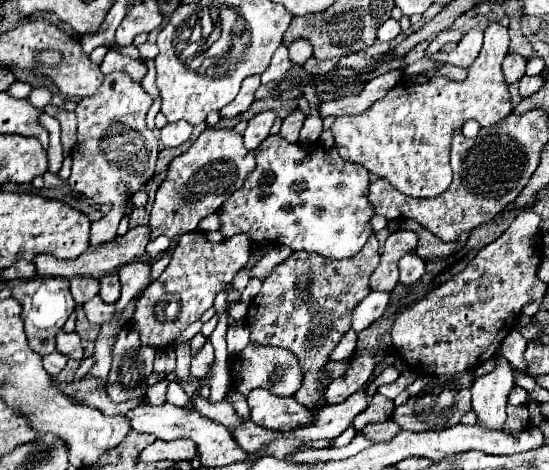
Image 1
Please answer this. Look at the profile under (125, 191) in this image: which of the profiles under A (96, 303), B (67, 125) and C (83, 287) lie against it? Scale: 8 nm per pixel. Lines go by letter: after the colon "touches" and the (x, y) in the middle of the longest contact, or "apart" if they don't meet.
A: apart
B: touches (75, 133)
C: apart

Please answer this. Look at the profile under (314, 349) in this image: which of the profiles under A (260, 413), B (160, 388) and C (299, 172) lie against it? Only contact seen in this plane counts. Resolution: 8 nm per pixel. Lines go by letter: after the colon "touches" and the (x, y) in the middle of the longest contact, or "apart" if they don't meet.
A: touches (300, 404)
B: apart
C: touches (331, 257)

